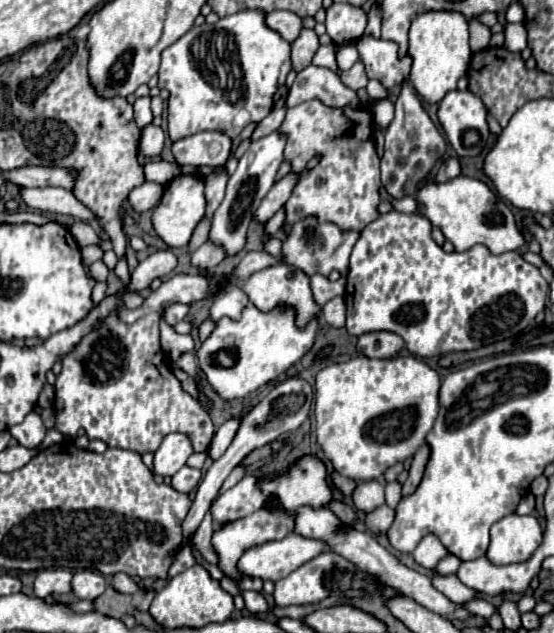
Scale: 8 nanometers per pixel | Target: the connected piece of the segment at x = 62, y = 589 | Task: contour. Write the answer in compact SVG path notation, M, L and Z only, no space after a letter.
M48 568L37 571L34 592L38 598L44 596L62 596L71 590L73 572L69 568Z

